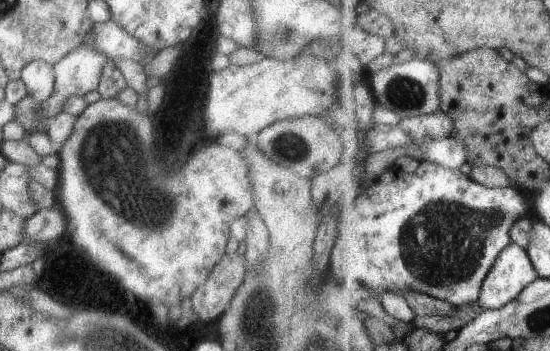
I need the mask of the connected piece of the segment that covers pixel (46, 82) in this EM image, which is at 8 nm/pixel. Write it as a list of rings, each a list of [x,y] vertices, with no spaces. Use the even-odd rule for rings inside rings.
[[[40,60],[28,62],[20,70],[26,94],[29,95],[37,104],[43,102],[53,90],[54,76],[52,66]]]

